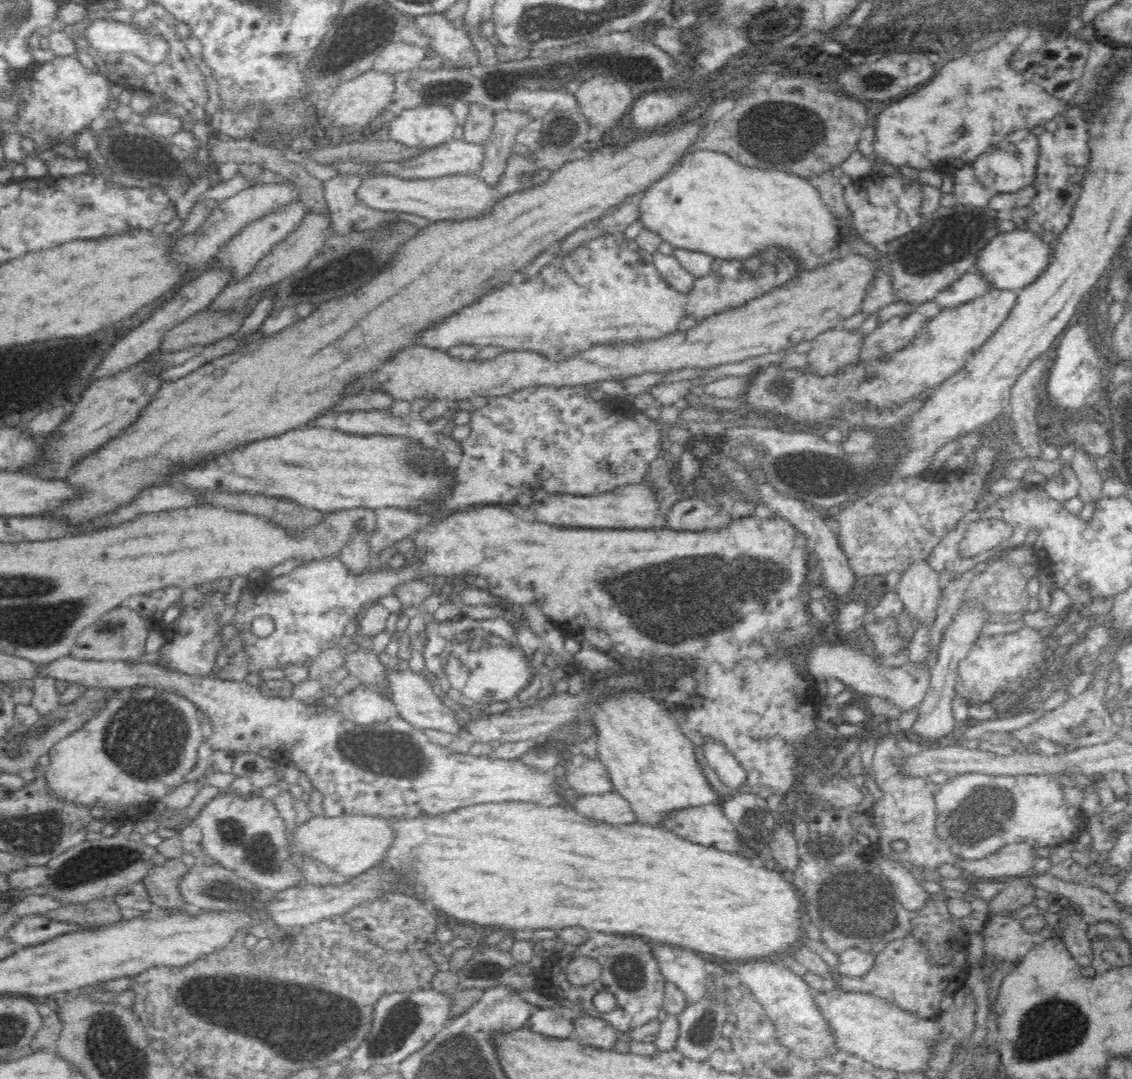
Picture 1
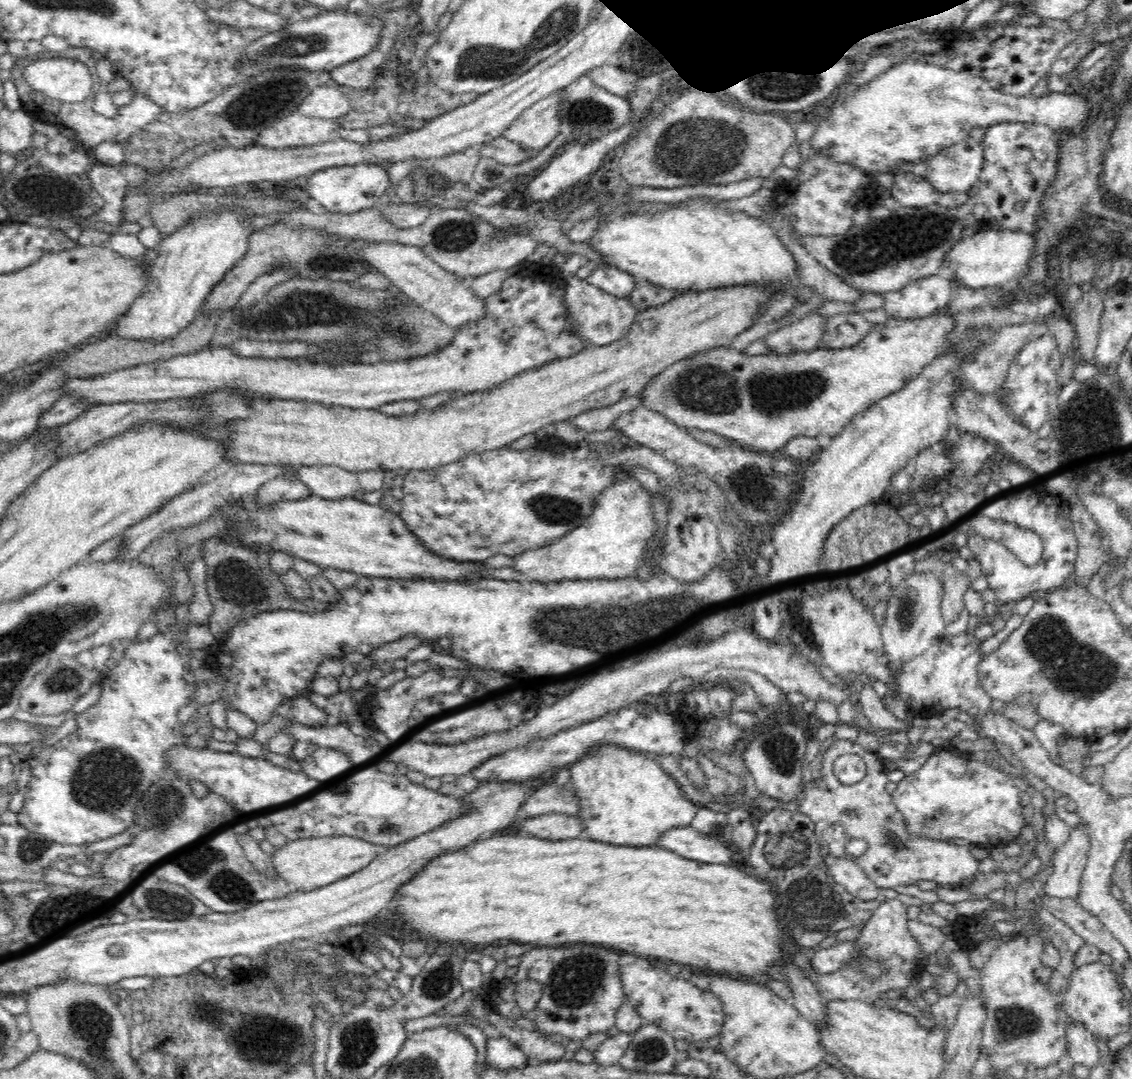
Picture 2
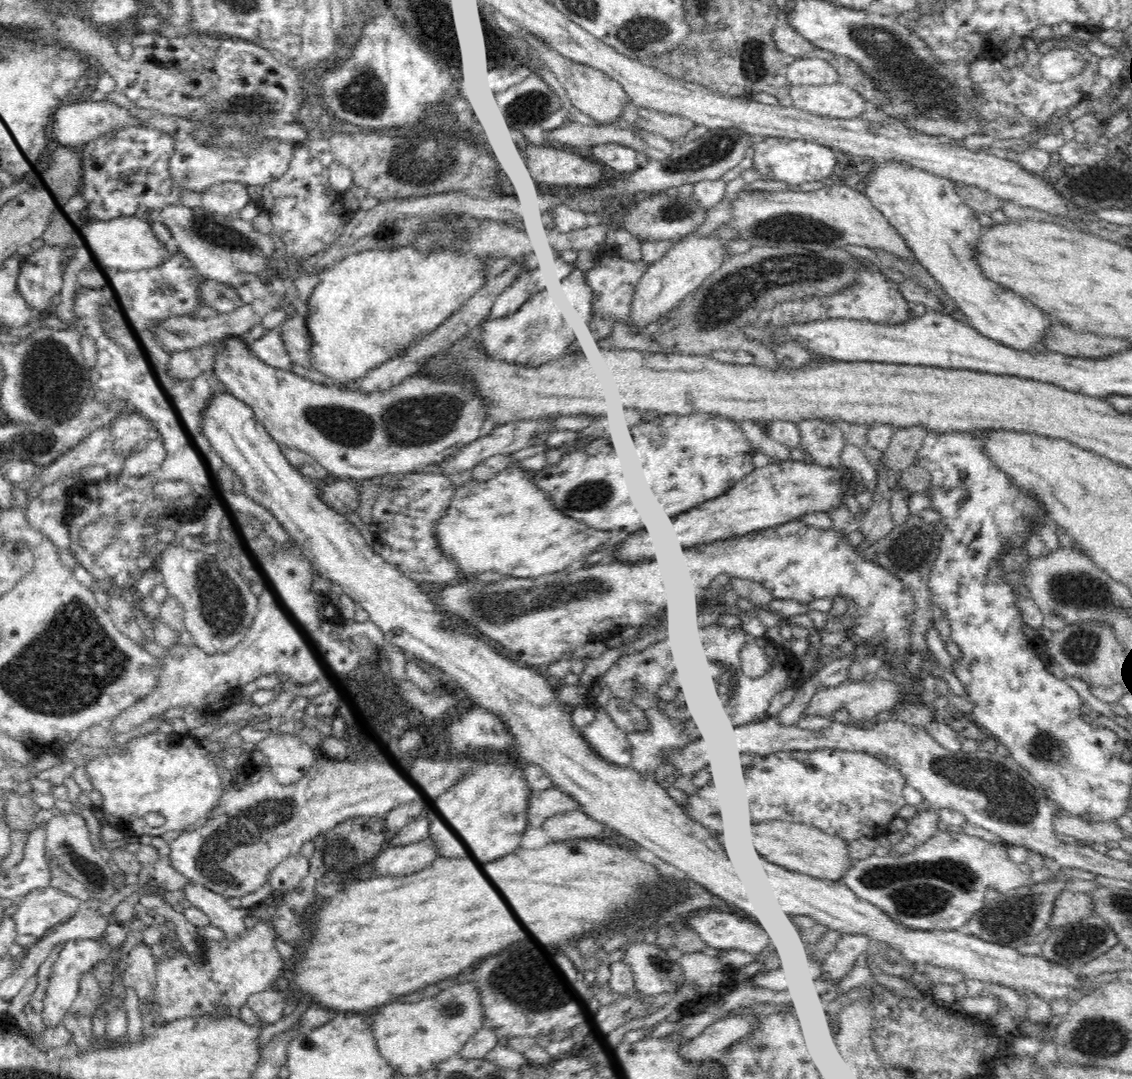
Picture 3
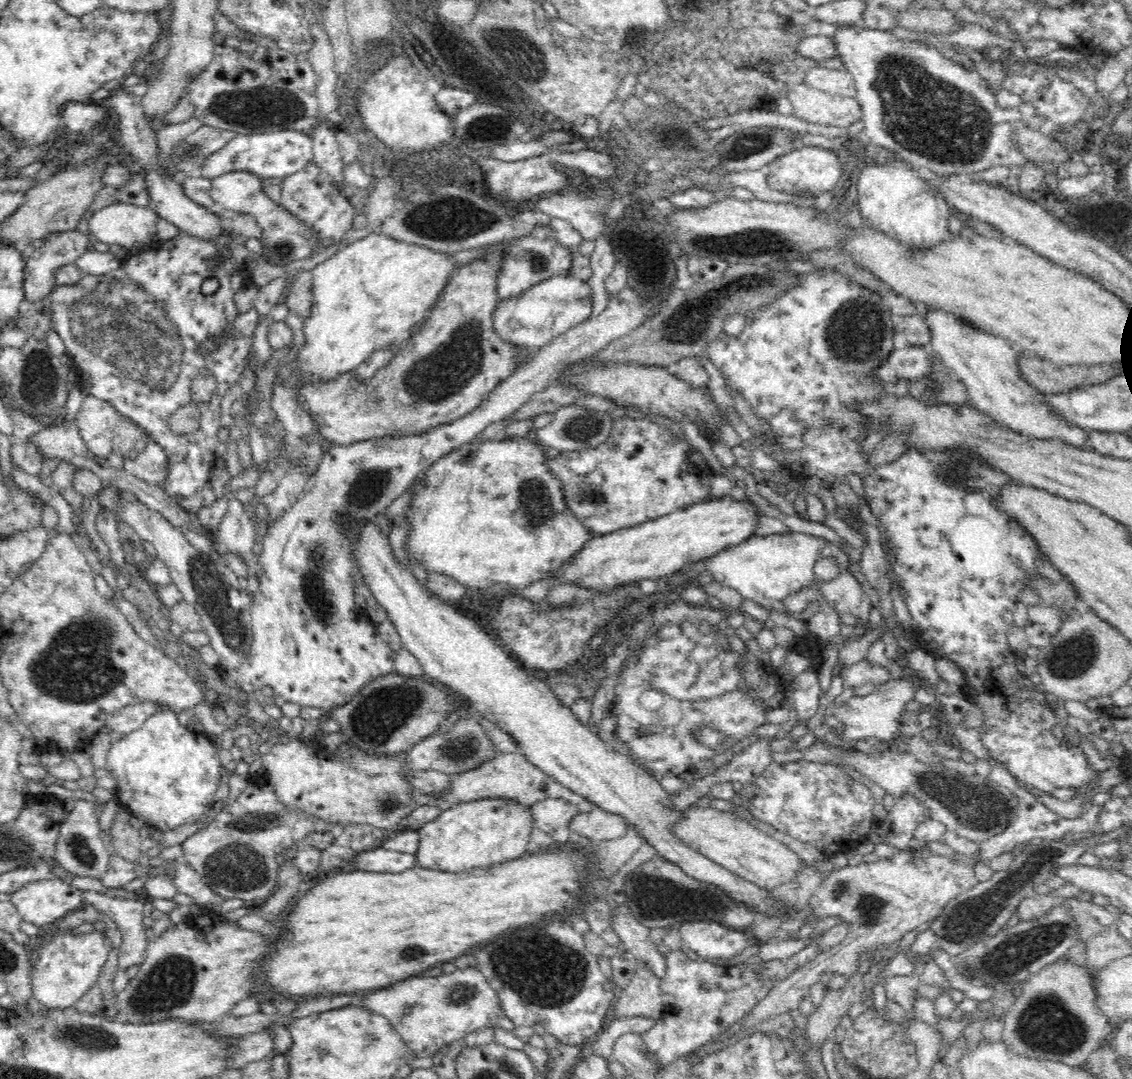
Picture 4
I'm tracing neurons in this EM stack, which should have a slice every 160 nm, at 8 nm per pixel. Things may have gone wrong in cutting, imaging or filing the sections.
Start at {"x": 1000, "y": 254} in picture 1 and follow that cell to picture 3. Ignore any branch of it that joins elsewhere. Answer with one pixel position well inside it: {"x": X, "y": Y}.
{"x": 126, "y": 243}

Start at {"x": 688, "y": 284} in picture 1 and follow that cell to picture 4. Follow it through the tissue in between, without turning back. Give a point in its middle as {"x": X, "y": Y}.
{"x": 532, "y": 320}

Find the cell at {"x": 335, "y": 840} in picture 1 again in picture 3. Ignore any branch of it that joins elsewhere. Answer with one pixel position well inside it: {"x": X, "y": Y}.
{"x": 799, "y": 849}

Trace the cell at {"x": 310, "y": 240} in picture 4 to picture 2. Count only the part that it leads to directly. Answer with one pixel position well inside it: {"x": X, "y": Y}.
{"x": 911, "y": 191}

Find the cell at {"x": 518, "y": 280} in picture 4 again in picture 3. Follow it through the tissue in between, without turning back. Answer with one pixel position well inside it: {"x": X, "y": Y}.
{"x": 527, "y": 283}

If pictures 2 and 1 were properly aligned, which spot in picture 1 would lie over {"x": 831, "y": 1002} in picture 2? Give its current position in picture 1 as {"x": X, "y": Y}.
{"x": 870, "y": 1004}

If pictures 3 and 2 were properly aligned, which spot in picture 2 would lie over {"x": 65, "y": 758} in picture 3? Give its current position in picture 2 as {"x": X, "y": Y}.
{"x": 1054, "y": 761}

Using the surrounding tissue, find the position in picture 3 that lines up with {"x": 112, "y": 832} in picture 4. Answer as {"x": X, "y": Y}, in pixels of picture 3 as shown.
{"x": 105, "y": 839}

